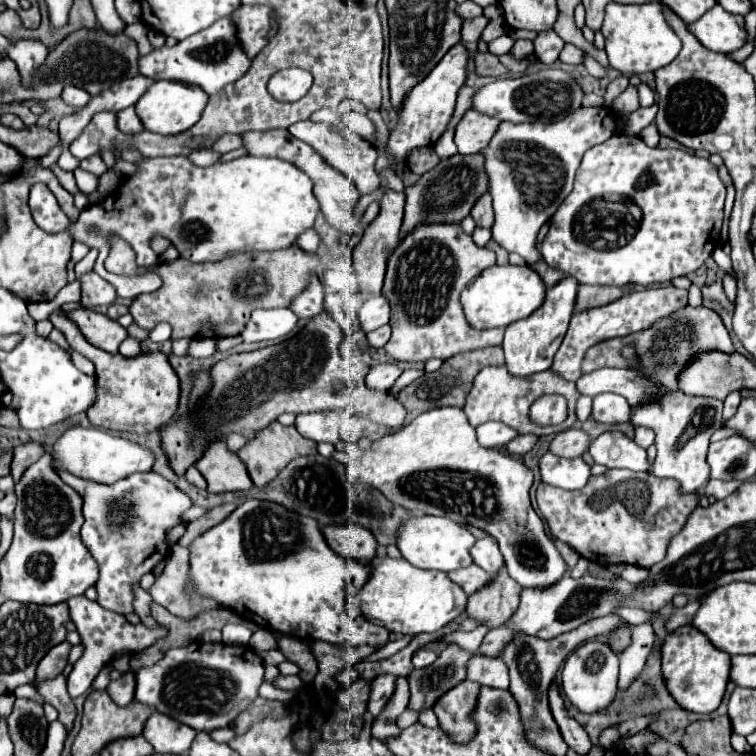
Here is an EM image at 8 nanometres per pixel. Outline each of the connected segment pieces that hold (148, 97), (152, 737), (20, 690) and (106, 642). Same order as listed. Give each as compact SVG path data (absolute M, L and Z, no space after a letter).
M155 81L135 103L135 113L147 131L161 135L177 135L199 121L199 115L203 113L207 99L209 95L195 85L185 85L179 81Z
M153 711L143 727L143 737L153 745L155 753L185 755L195 735L197 731L193 727L187 727L159 711Z
M21 685L21 687L17 687L15 691L15 697L25 697L25 699L35 699L35 701L39 701L39 703L43 703L43 699L41 699L41 695L35 691L35 687L33 685Z
M85 595L71 597L65 603L69 607L69 619L75 623L77 633L81 637L81 645L85 647L81 659L73 665L73 671L71 671L69 679L67 679L69 695L73 699L79 697L79 695L83 695L91 687L93 679L97 677L97 673L107 663L111 663L117 655L121 655L121 653L139 653L139 651L143 651L143 649L147 649L147 647L151 647L157 641L161 641L161 639L167 637L167 627L157 625L155 629L151 629L151 627L145 627L143 623L131 625L123 615L99 607L97 601L89 601Z

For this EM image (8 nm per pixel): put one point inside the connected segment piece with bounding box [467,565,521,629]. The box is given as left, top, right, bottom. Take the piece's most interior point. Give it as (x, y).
(494, 604)

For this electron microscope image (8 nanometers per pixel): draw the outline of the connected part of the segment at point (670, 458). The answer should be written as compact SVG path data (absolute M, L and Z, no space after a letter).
M681 391L665 395L655 403L637 407L631 415L633 425L651 427L655 431L657 457L653 463L653 475L659 479L675 479L681 493L697 493L709 481L709 465L705 461L711 435L721 429L723 403L717 399L689 397Z

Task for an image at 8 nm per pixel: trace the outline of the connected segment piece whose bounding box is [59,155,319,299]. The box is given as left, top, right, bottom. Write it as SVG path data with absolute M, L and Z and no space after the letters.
M157 157L157 159L141 159L137 165L137 173L133 173L129 179L129 201L121 199L121 193L117 197L105 199L103 203L89 205L75 221L61 219L61 231L65 231L73 241L79 241L87 245L89 249L97 249L99 257L95 261L93 271L99 273L103 279L107 279L111 285L115 285L117 295L123 299L135 299L141 293L151 293L161 287L161 277L153 271L141 273L141 275L113 275L105 273L103 261L107 257L109 245L103 235L115 233L131 243L131 247L137 253L137 265L139 267L155 267L159 263L159 257L155 255L150 243L153 237L161 235L169 239L179 255L183 259L189 259L193 263L203 261L217 261L225 259L239 251L273 251L273 249L285 249L295 243L295 239L309 227L313 227L315 217L319 213L319 203L313 195L313 183L311 179L293 167L287 161L281 159L269 159L269 157L239 157L225 163L215 163L211 167L197 167L187 157Z

